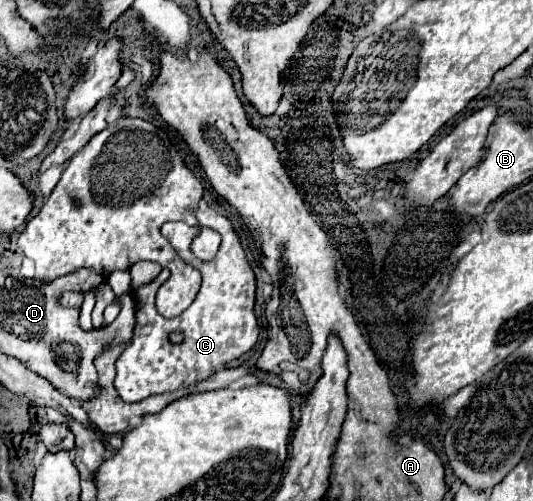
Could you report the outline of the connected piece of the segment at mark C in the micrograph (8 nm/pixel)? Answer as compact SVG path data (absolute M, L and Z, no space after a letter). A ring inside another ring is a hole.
M213 206L196 209L194 212L202 227L216 230L222 236L222 244L214 260L202 262L190 250L192 240L197 236L199 227L191 227L184 222L167 222L162 225L161 233L179 256L186 262L194 264L202 274L202 288L194 300L194 304L184 310L176 318L164 318L154 308L154 298L158 288L170 277L165 268L160 276L150 282L150 286L142 286L134 294L136 300L136 328L132 344L124 350L124 354L116 362L116 390L126 402L140 402L146 396L162 394L170 390L178 390L182 386L194 386L200 380L206 380L214 374L214 370L222 368L230 360L246 354L258 340L258 324L254 316L254 290L256 280L254 272L246 260L244 248L240 246L240 236L228 224L228 218L216 214ZM170 332L182 332L184 342L180 346L170 344Z

